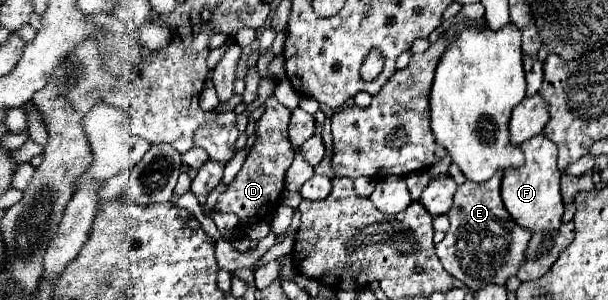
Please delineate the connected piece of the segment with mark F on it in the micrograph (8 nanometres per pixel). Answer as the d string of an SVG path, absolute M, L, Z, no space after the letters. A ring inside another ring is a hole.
M533 137L531 141L525 141L521 145L525 155L525 165L519 169L509 169L503 177L501 197L505 203L505 209L509 211L511 219L529 229L531 233L537 231L555 231L561 225L563 217L563 199L559 191L559 179L561 171L557 169L557 147L553 141L545 137Z

